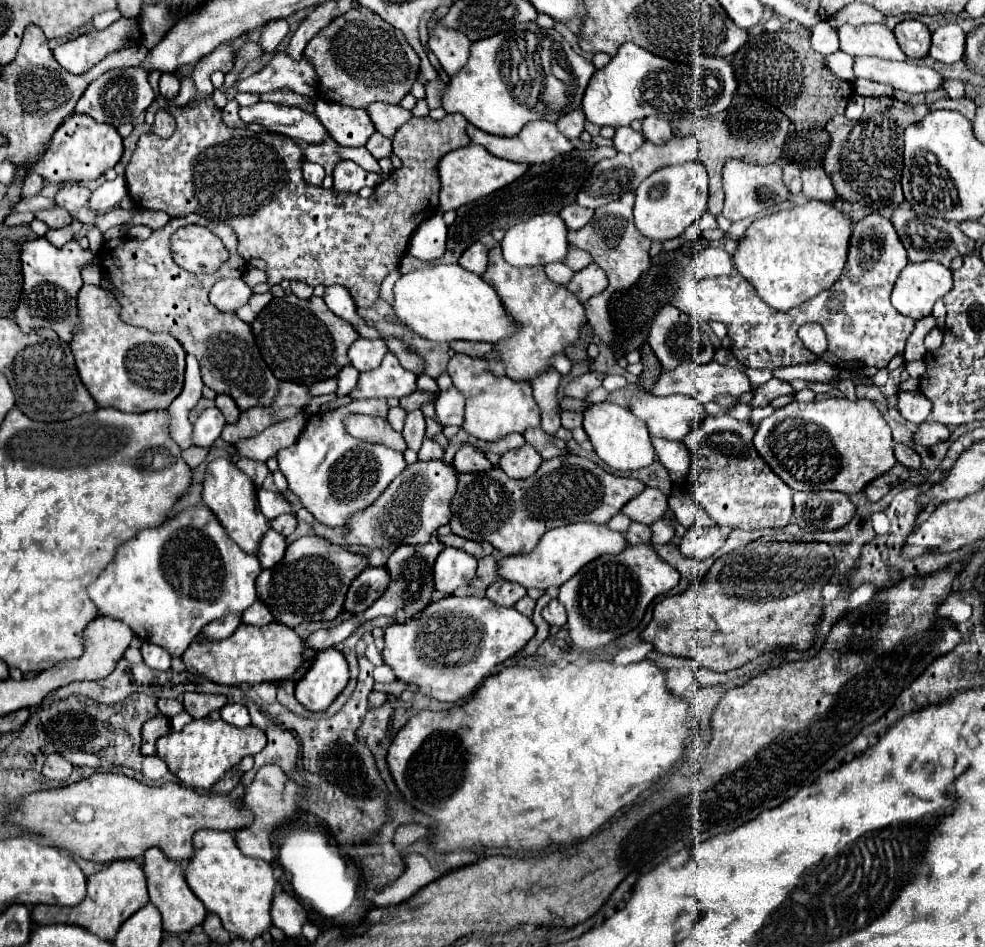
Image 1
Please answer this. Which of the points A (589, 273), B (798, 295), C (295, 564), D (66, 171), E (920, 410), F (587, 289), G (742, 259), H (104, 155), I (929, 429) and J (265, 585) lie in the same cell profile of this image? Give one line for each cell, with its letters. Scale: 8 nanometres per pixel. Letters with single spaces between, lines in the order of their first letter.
A F
B G
C J
D H
E
I

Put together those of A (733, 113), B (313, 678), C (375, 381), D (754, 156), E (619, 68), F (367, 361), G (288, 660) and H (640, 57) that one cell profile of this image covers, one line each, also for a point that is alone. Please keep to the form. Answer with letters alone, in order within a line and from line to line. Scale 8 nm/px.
A D
B
C
E H
F
G

